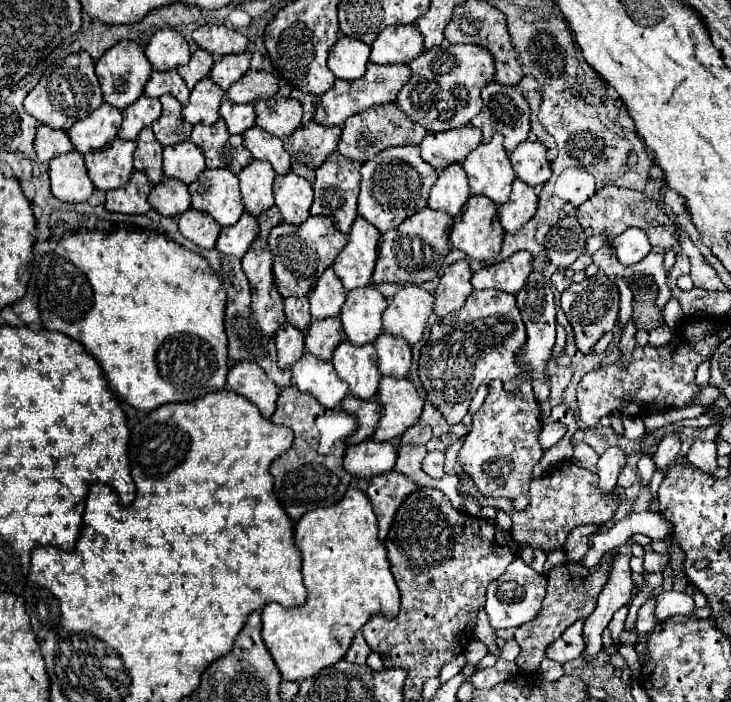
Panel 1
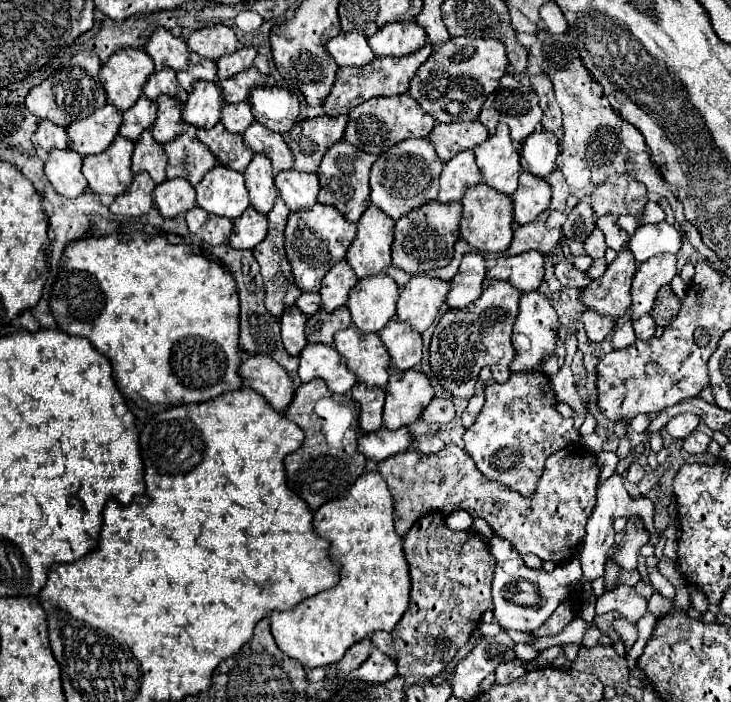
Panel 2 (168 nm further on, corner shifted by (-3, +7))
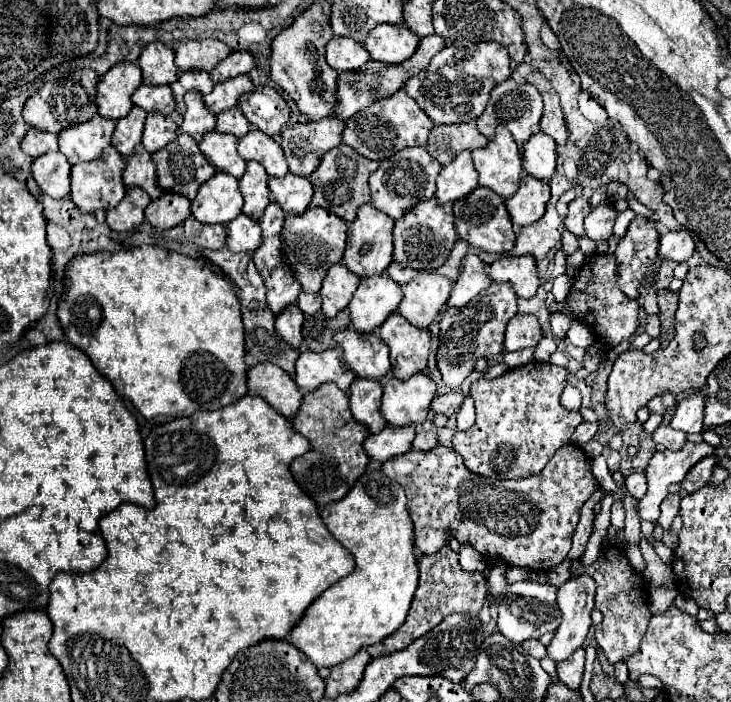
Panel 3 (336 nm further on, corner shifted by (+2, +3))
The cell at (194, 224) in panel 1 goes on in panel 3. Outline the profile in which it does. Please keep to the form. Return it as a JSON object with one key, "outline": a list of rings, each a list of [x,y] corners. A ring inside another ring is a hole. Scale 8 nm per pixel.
{"outline":[[[189,217],[185,223],[185,237],[205,249],[221,249],[225,247],[227,229],[225,225],[201,225],[195,217]]]}

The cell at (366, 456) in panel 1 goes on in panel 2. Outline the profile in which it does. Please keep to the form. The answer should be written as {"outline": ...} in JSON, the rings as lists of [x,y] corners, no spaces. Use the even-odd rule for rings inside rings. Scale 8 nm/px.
{"outline":[[[384,427],[374,433],[364,433],[358,439],[358,451],[372,461],[384,461],[396,453],[408,451],[412,447],[412,435],[406,427],[398,431],[386,431]]]}

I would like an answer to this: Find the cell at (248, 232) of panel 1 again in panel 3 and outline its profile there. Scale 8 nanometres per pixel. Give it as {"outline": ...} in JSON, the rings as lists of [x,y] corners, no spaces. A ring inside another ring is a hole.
{"outline":[[[241,213],[227,225],[227,247],[231,251],[253,253],[259,245],[261,245],[261,227],[257,221]]]}

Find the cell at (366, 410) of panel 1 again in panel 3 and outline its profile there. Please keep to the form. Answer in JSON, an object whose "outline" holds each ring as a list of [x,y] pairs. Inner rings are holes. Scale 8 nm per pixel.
{"outline":[[[355,379],[349,389],[349,399],[351,399],[351,413],[353,417],[367,425],[369,433],[383,431],[387,421],[381,415],[381,383],[375,379]]]}

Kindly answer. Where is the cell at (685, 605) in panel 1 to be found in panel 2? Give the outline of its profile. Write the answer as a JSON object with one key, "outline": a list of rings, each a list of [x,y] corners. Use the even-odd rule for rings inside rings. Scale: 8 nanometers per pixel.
{"outline":[[[648,569],[648,573],[650,573],[650,581],[652,581],[652,585],[654,585],[654,589],[662,595],[662,597],[666,597],[666,599],[674,599],[674,595],[676,595],[676,587],[666,579],[666,577],[662,577],[660,573],[658,573],[658,569]]]}

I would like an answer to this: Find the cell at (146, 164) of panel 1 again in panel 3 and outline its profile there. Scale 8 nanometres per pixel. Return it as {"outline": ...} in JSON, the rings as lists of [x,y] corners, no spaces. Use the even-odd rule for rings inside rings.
{"outline":[[[137,145],[131,157],[127,159],[125,171],[123,171],[123,183],[127,189],[141,187],[151,199],[157,199],[161,195],[161,189],[157,187],[157,175],[151,161],[149,151],[145,147]]]}

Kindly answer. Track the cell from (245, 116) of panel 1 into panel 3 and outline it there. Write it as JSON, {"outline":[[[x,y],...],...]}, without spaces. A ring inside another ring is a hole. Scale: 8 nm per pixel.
{"outline":[[[235,107],[235,109],[229,109],[229,111],[223,111],[217,115],[217,127],[215,127],[217,133],[231,133],[235,137],[243,137],[249,133],[249,121],[245,119],[245,115],[241,115],[241,111]]]}

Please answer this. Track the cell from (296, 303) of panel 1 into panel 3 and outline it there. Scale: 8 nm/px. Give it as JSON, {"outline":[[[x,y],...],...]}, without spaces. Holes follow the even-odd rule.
{"outline":[[[301,293],[297,299],[297,305],[305,315],[313,315],[321,309],[321,297],[317,293]]]}

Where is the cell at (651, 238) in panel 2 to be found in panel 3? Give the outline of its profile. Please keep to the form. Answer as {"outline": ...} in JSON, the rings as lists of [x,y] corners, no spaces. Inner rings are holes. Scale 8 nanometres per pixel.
{"outline":[[[669,231],[663,233],[659,239],[659,257],[661,259],[671,259],[671,261],[687,261],[695,251],[695,243],[691,235],[683,231]]]}

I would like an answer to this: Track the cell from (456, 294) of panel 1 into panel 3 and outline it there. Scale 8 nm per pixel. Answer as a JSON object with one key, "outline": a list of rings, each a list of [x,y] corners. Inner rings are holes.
{"outline":[[[467,255],[461,263],[459,279],[451,291],[447,305],[465,307],[473,297],[477,297],[483,289],[491,285],[491,277],[485,271],[485,263],[477,255]]]}

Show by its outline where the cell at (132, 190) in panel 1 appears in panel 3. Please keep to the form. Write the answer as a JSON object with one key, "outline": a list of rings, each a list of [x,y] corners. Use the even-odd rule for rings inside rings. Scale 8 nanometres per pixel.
{"outline":[[[133,187],[127,191],[123,201],[107,211],[107,225],[111,231],[123,233],[123,231],[133,231],[143,223],[143,211],[151,203],[149,195],[141,191],[139,187]]]}

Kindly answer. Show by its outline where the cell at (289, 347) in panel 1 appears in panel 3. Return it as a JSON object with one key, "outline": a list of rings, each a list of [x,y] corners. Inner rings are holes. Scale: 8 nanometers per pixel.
{"outline":[[[293,303],[287,305],[275,319],[275,331],[291,345],[299,347],[303,337],[301,337],[301,327],[303,327],[303,313],[301,309]]]}

